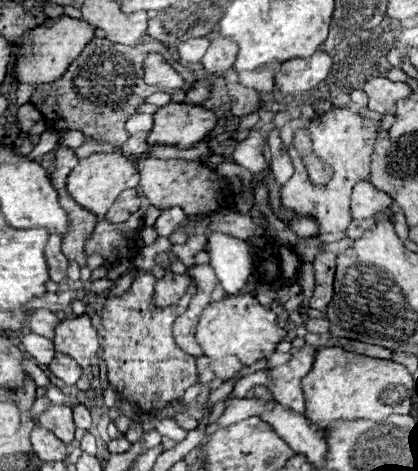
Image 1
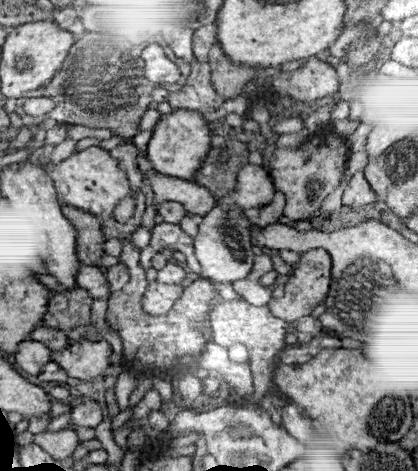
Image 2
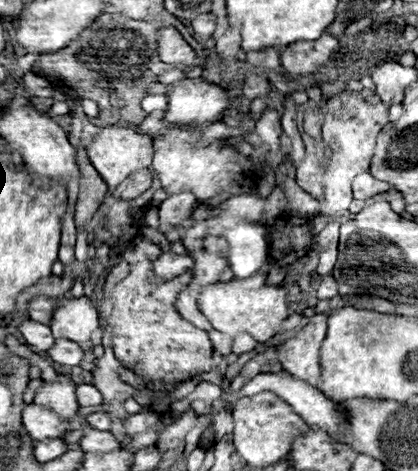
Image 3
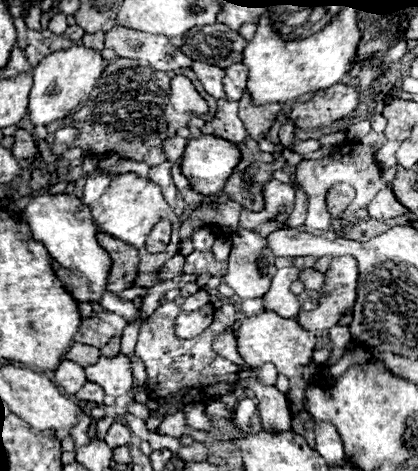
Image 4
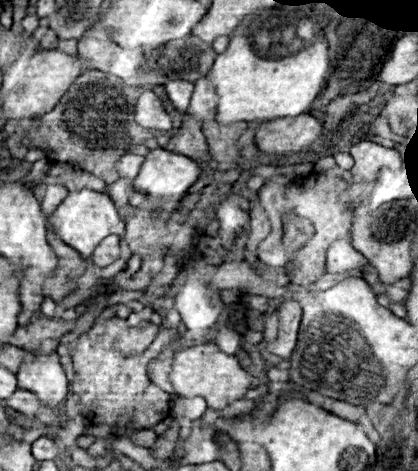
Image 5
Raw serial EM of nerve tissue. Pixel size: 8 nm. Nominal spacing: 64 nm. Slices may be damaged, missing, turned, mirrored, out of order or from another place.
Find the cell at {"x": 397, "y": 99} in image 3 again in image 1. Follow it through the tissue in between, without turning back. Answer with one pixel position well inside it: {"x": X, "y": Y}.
{"x": 384, "y": 95}

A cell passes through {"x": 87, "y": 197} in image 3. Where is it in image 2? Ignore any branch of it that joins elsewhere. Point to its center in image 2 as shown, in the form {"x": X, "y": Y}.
{"x": 91, "y": 245}

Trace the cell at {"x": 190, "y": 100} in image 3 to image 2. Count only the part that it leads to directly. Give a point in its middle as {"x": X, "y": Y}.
{"x": 180, "y": 142}

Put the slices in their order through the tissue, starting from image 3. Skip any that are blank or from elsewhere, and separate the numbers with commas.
3, 1, 5, 4, 2

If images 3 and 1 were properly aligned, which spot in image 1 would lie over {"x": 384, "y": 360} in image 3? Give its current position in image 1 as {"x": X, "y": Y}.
{"x": 364, "y": 391}

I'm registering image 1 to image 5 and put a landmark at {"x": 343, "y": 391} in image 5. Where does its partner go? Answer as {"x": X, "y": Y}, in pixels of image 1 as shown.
{"x": 381, "y": 338}

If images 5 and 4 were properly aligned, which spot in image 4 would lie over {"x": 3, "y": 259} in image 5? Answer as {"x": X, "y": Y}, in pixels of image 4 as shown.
{"x": 53, "y": 260}

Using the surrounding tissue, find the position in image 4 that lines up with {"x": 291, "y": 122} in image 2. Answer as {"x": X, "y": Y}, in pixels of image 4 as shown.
{"x": 314, "y": 143}

